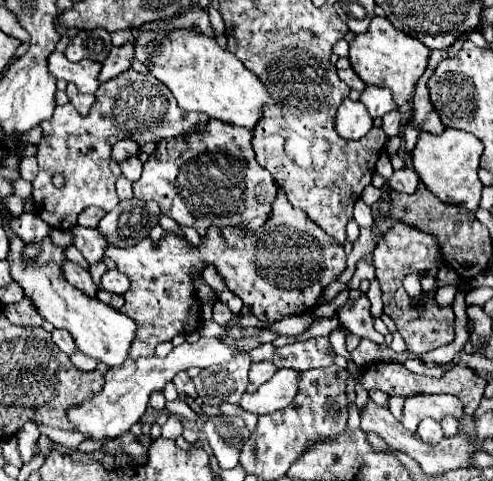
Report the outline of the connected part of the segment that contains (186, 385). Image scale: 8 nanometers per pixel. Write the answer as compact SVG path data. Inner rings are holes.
M178 373L176 377L174 377L174 385L176 385L176 389L178 389L178 395L196 395L196 389L194 389L194 383L192 383L192 379L190 379L190 375L188 373Z

